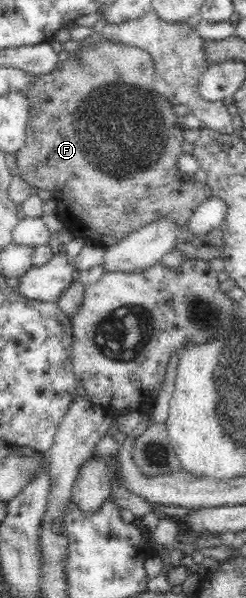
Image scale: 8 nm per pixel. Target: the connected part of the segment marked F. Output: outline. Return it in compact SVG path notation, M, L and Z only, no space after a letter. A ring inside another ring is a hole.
M101 39L92 47L81 47L75 52L70 52L66 61L59 61L52 73L39 75L34 78L34 83L28 88L26 98L29 100L29 120L26 124L26 141L24 147L18 152L16 161L18 164L19 176L29 183L31 187L35 186L39 190L49 190L53 194L54 200L59 200L65 204L63 212L63 223L73 236L83 238L102 245L105 248L117 244L123 240L130 232L143 228L149 222L159 218L170 218L178 224L178 241L174 246L175 250L180 250L187 259L199 259L209 261L212 258L222 258L223 256L223 237L219 228L213 229L205 236L195 236L189 229L188 224L195 209L213 196L211 187L208 183L198 184L196 178L190 174L183 174L176 166L177 159L182 153L181 146L185 142L183 138L184 127L182 118L173 112L173 104L163 99L154 90L154 64L151 55L140 48L121 44L111 43Z

